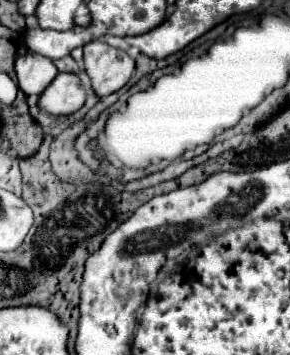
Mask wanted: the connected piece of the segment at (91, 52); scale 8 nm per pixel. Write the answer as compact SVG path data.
M101 39L89 41L85 47L85 71L91 77L93 91L99 97L121 89L135 71L135 61L121 49L109 47Z

